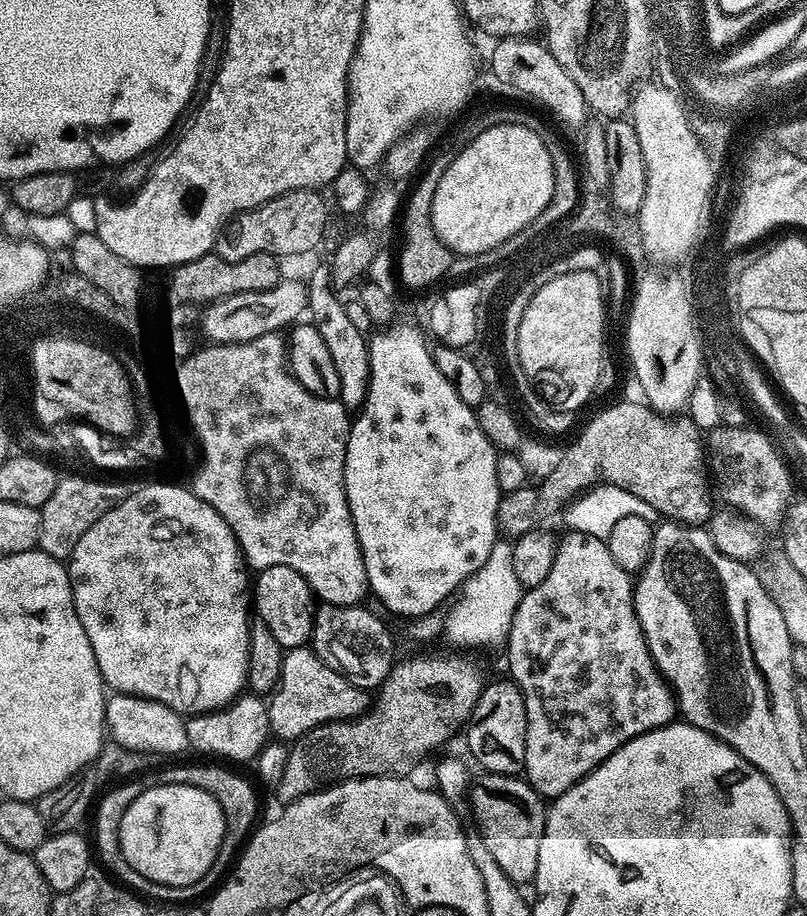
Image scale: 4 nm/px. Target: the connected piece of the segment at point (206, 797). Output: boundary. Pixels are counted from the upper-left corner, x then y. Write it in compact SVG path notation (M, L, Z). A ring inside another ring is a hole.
M157 783L123 814L120 852L138 874L166 886L189 888L213 868L222 846L224 825L225 812L210 794L194 785Z

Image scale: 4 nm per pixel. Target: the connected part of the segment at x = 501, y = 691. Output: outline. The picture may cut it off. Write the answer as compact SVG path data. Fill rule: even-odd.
M511 679L496 680L485 683L484 690L472 711L472 719L467 725L468 752L484 767L485 773L494 776L520 776L526 762L526 702L520 693L520 687Z

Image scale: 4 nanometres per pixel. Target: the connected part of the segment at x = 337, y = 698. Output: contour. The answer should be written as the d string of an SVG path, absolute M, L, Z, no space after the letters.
M311 647L290 648L284 653L282 674L268 702L269 729L275 737L292 742L320 724L353 720L369 707L369 693L351 684L342 673L323 664Z

